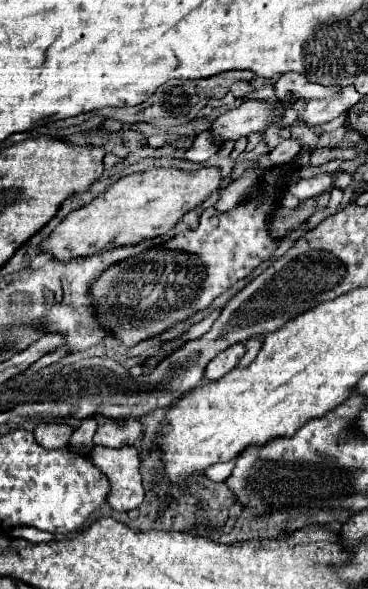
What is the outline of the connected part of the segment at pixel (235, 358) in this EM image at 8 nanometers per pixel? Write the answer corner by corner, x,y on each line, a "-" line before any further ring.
237,343
225,351
221,351
215,359
209,361
209,367
205,367
205,379
209,381
217,381
221,377
225,377
233,367
237,367
239,359
243,357
245,353
245,345
243,343

